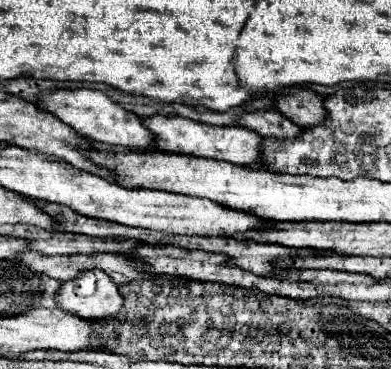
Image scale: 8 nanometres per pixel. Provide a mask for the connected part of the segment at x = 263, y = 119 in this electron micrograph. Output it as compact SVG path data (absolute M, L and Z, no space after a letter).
M258 110L258 112L244 112L238 120L240 126L260 134L260 136L274 136L274 138L296 138L302 134L302 128L284 118L276 110Z

